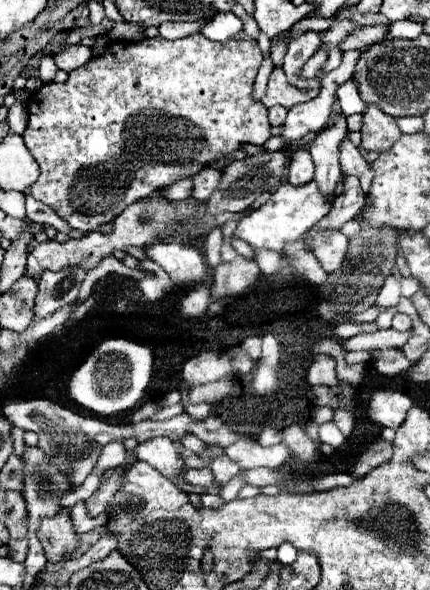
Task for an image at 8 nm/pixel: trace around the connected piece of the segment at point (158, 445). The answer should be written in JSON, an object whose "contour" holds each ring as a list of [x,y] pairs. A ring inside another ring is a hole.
{"contour":[[[156,436],[150,438],[146,442],[138,442],[136,448],[130,450],[130,454],[134,454],[136,460],[148,462],[150,466],[154,466],[156,470],[160,470],[164,476],[168,476],[176,486],[186,484],[180,476],[180,472],[184,470],[184,462],[174,446],[174,442],[166,436]]]}

